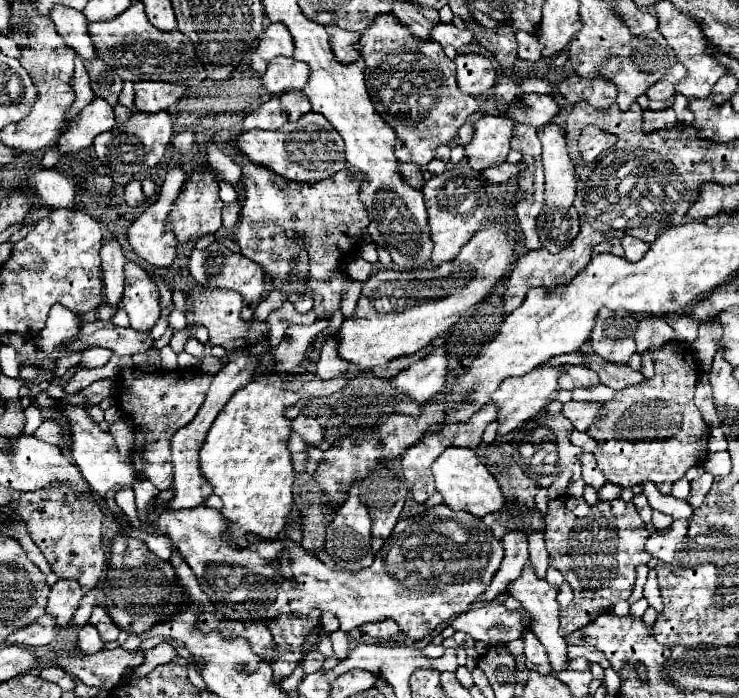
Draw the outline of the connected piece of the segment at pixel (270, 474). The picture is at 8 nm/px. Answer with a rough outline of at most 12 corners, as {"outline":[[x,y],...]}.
{"outline":[[249,382],[209,428],[201,472],[221,514],[275,540],[293,508],[285,410]]}

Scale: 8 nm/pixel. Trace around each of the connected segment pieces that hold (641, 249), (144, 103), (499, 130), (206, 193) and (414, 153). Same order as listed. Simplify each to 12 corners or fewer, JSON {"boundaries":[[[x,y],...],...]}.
{"boundaries":[[[623,238],[627,260],[641,260],[649,244],[633,238]],[[137,82],[135,108],[161,112],[185,96],[169,82]],[[477,120],[465,146],[469,166],[485,170],[507,162],[515,122]],[[205,168],[183,186],[167,228],[181,244],[221,228],[219,180]],[[377,16],[355,48],[401,162],[479,110],[443,46]]]}

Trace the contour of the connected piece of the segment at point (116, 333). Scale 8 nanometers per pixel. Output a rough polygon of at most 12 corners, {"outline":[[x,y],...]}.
{"outline":[[111,320],[83,324],[69,346],[105,346],[113,354],[151,348],[147,332],[119,328]]}

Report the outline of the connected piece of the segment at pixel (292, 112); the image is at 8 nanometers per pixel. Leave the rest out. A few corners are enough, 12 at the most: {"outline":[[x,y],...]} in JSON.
{"outline":[[303,92],[277,96],[287,110],[289,120],[297,120],[311,110]]}

